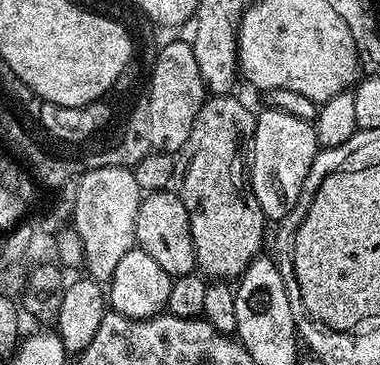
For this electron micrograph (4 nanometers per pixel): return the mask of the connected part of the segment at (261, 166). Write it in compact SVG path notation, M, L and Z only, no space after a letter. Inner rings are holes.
M265 108L265 111L257 114L247 178L266 219L280 220L295 207L300 189L306 184L307 174L311 171L312 161L318 151L319 145L312 121L297 119L286 111L274 108Z

